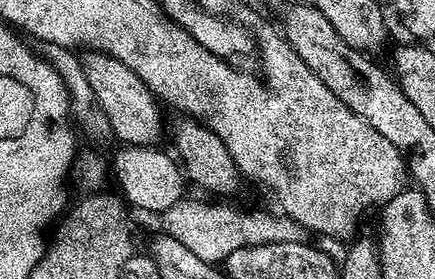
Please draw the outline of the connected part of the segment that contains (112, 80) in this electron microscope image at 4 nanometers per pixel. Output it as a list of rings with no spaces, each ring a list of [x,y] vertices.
[[[99,51],[85,52],[82,60],[86,79],[93,88],[96,102],[109,120],[111,136],[129,146],[155,146],[160,137],[161,106],[144,80],[134,72],[131,65],[123,65],[117,57],[110,57]]]

